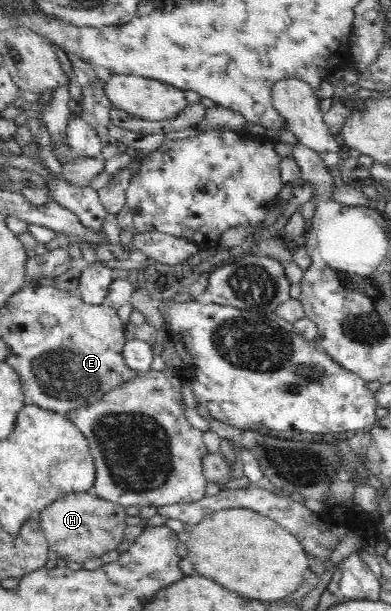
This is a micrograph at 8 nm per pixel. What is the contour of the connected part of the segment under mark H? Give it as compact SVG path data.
M93 490L80 494L66 494L57 499L37 517L43 533L48 541L48 549L67 561L85 563L89 559L100 558L104 553L125 546L125 527L127 527L125 507L115 506Z

